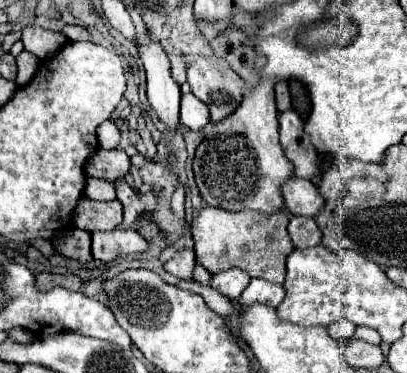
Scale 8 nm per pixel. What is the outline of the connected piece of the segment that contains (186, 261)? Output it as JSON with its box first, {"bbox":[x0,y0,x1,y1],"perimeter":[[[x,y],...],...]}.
{"bbox":[165,250,195,280],"perimeter":[[[183,250],[165,264],[165,270],[179,280],[193,280],[193,268],[195,268],[195,252],[193,250]]]}

